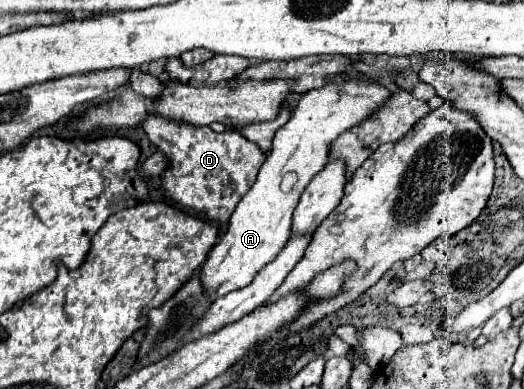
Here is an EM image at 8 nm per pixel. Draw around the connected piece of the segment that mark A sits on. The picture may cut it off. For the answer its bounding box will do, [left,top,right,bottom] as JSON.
[201,73,397,301]

